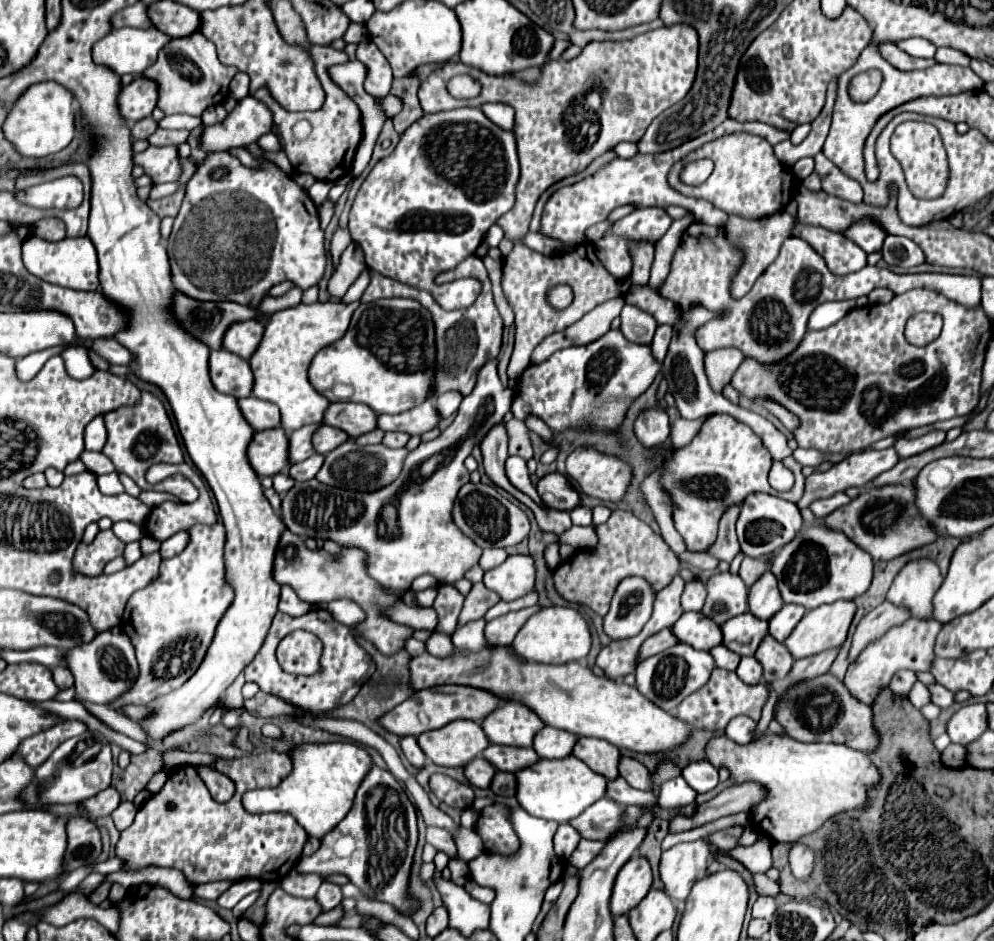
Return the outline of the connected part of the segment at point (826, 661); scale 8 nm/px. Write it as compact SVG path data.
M830 648L830 650L824 650L820 654L796 660L790 674L788 674L788 680L794 684L794 682L800 682L800 680L810 680L810 678L826 674L830 670L832 662L836 660L838 652L840 652L840 648Z

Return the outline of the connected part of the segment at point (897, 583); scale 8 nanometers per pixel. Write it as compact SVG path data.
M914 558L894 578L888 600L896 606L906 606L914 618L930 620L932 598L942 584L940 568L930 558Z

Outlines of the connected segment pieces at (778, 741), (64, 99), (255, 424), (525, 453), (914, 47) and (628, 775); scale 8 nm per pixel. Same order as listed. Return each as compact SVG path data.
M764 734L750 740L748 744L736 744L728 736L716 736L706 744L708 760L716 768L726 768L734 784L758 782L766 788L766 798L750 808L750 822L754 830L774 842L796 842L802 836L818 830L822 822L830 820L842 810L854 810L866 806L866 788L880 780L878 768L872 764L868 754L850 750L842 744L804 744L782 734Z
M38 82L30 86L10 108L4 124L4 138L24 158L42 158L56 154L74 138L74 96L58 82Z
M248 396L248 398L238 400L238 408L254 430L268 430L268 428L280 426L280 414L274 404Z
M508 420L506 422L508 432L508 454L516 454L524 460L532 458L532 442L530 442L530 430L520 420Z
M906 38L906 40L896 42L896 46L916 58L934 58L936 54L936 46L924 38Z
M620 756L618 772L620 772L620 776L622 776L632 788L650 790L650 780L648 780L650 770L648 770L644 764L640 764L638 760L634 760L634 758L630 758L630 756Z

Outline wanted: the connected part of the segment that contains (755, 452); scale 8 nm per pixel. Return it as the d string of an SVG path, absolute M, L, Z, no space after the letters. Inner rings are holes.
M726 414L706 418L700 432L686 446L674 450L662 446L656 460L662 460L660 484L670 494L674 504L674 528L690 552L706 552L716 542L718 522L724 510L738 500L744 500L750 492L766 492L790 502L798 502L804 492L804 476L800 472L802 466L792 456L784 460L784 466L796 476L796 484L788 492L774 490L768 484L768 472L772 466L770 452L750 426Z

